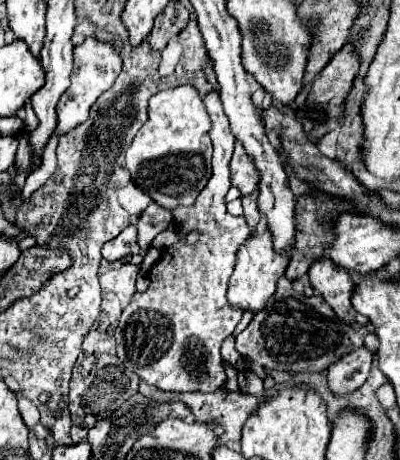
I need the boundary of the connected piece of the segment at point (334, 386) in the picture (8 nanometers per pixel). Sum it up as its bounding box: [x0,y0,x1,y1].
[327,345,373,397]

